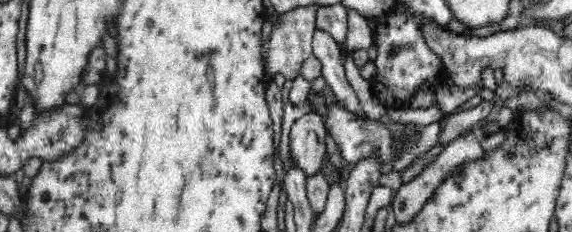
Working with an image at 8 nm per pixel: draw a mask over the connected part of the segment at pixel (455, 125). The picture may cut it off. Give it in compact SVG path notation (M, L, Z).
M493 96L490 99L483 99L483 101L473 109L449 115L444 129L438 134L439 140L437 145L439 149L446 147L449 141L462 136L462 133L464 133L468 127L478 125L484 117L488 117L488 113L498 105L497 102L499 102L499 99Z

